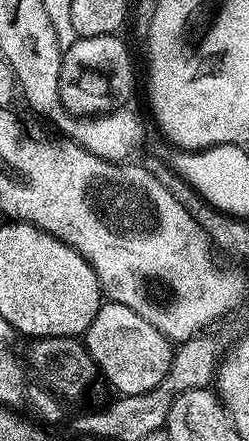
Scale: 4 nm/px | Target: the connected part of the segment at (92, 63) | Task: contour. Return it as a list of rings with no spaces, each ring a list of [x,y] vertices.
[[[106,34],[92,38],[77,38],[70,47],[62,51],[60,64],[60,98],[64,108],[73,115],[98,116],[112,114],[124,109],[135,86],[135,70],[131,67],[131,54],[122,42],[122,37]]]

